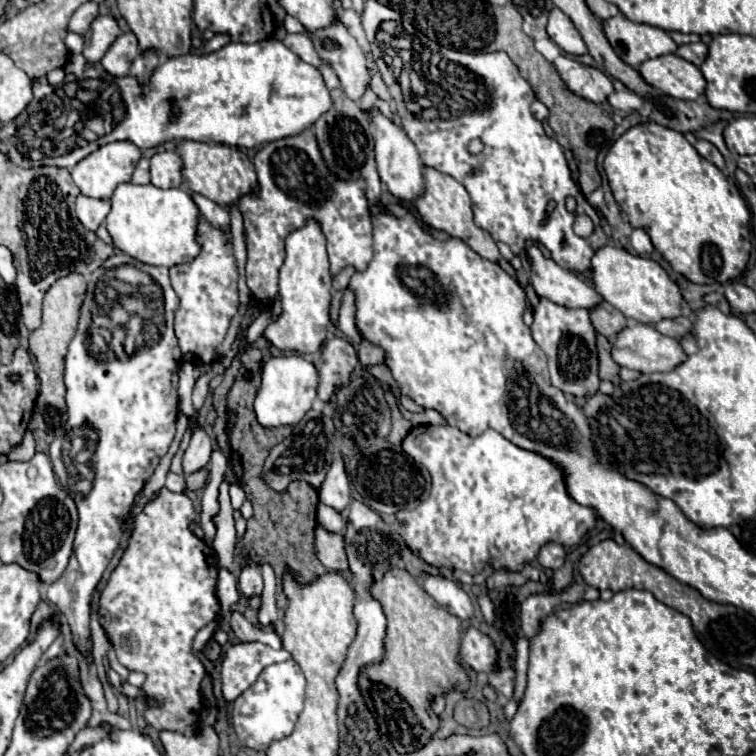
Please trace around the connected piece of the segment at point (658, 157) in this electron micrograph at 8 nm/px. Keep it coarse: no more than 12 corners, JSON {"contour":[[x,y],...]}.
{"contour":[[657,123],[603,161],[615,201],[693,283],[749,261],[749,207]]}

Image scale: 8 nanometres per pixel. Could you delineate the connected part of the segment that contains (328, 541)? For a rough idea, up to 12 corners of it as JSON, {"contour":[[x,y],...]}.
{"contour":[[317,527],[317,559],[327,571],[353,575],[345,539]]}

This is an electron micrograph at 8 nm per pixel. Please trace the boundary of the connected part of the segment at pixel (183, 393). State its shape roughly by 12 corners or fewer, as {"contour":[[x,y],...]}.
{"contour":[[195,365],[179,369],[179,409],[193,415],[191,393],[195,387]]}

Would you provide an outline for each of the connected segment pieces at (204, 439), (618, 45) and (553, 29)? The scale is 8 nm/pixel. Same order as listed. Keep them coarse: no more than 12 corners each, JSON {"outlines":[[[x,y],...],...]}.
{"outlines":[[[197,425],[183,455],[183,473],[191,475],[209,463],[213,445]],[[623,15],[601,23],[613,51],[629,67],[677,49],[659,27]],[[557,7],[547,33],[563,51],[583,55],[585,41],[573,21]]]}

